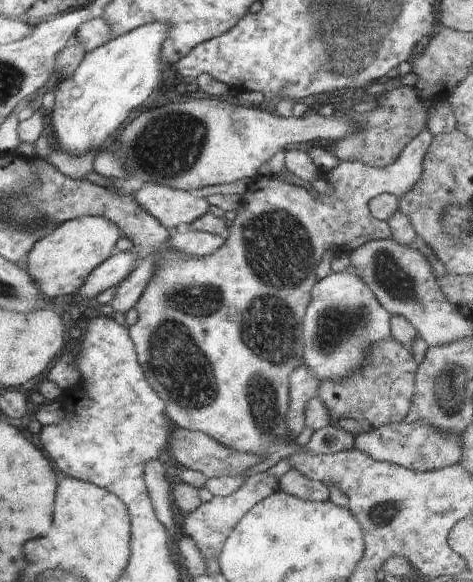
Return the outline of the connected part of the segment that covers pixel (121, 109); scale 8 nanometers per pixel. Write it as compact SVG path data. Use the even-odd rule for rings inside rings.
M161 22L139 26L87 52L71 77L55 82L55 105L50 122L59 149L81 156L101 147L111 133L127 121L129 113L145 103L159 83L165 81L161 75L159 51L167 34L168 26Z

